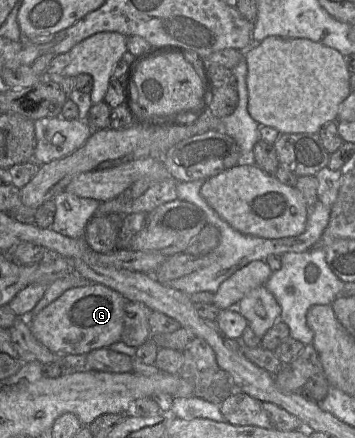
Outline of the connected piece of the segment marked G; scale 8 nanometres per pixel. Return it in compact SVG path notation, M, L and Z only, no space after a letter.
M98 283L66 290L29 320L33 336L52 353L86 355L121 340L127 299Z

